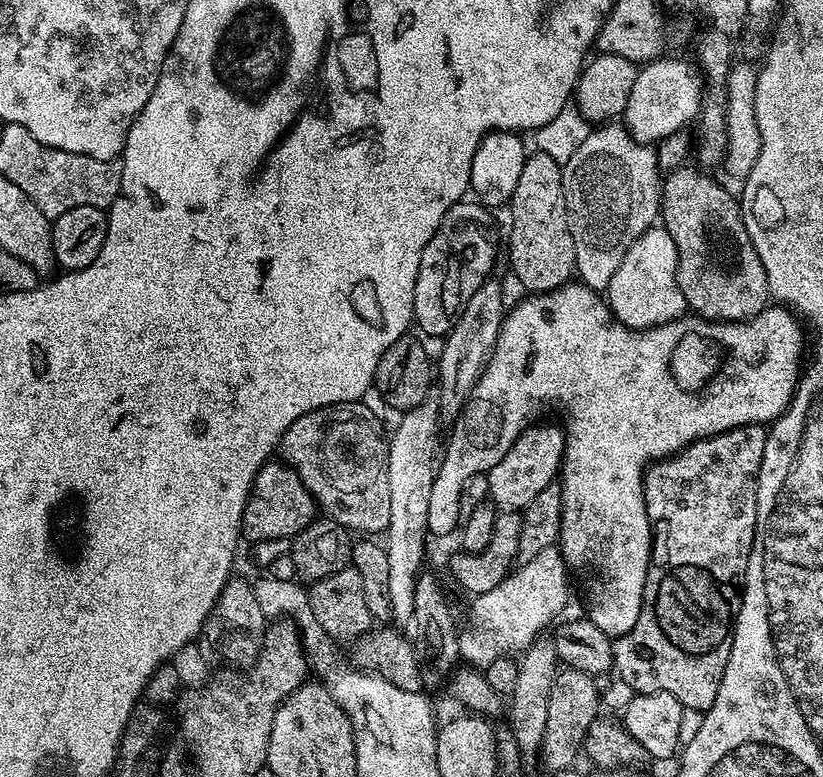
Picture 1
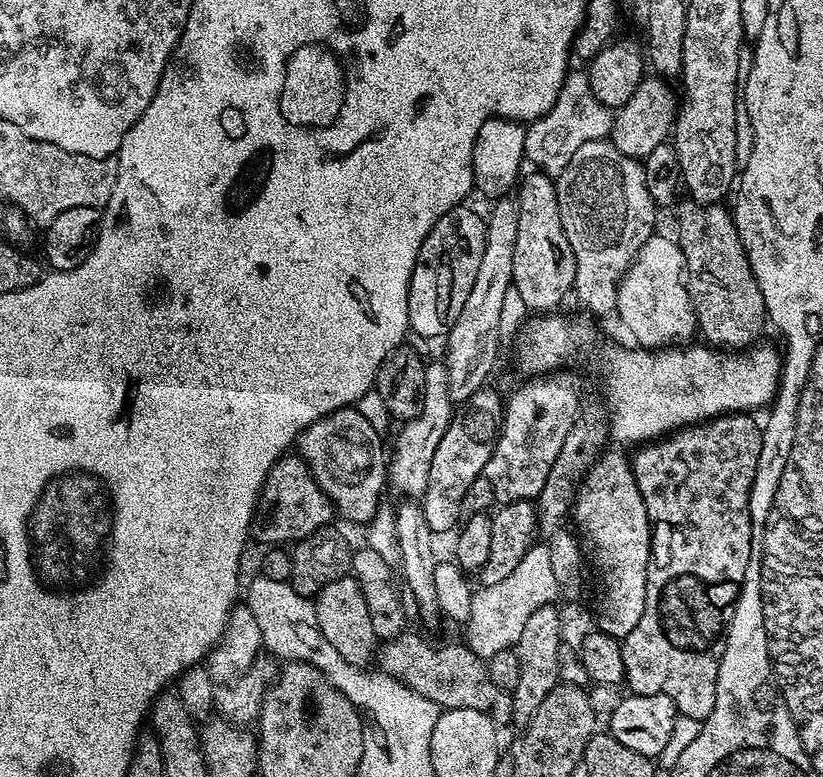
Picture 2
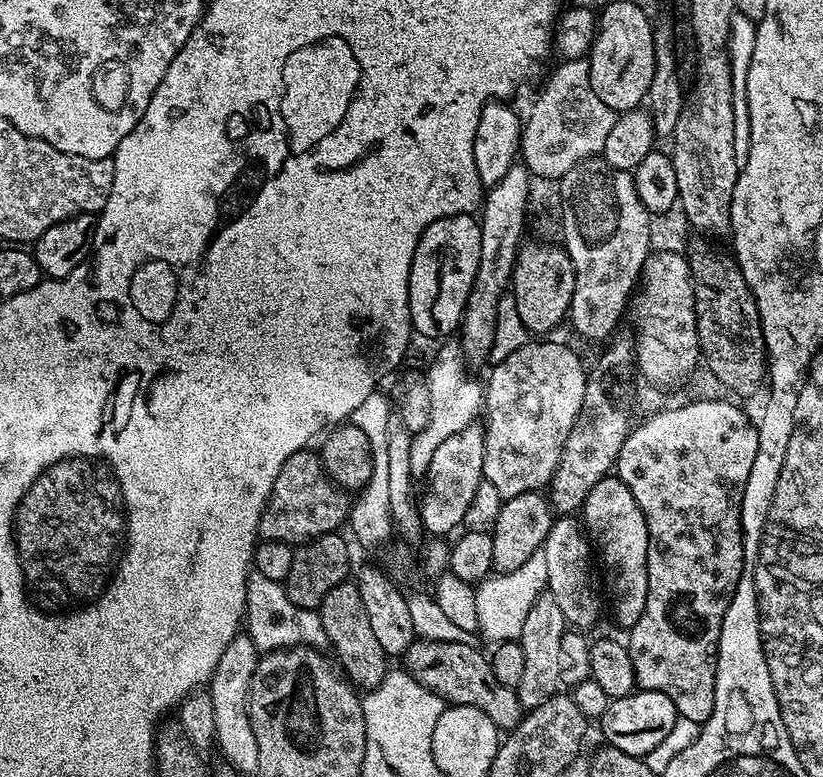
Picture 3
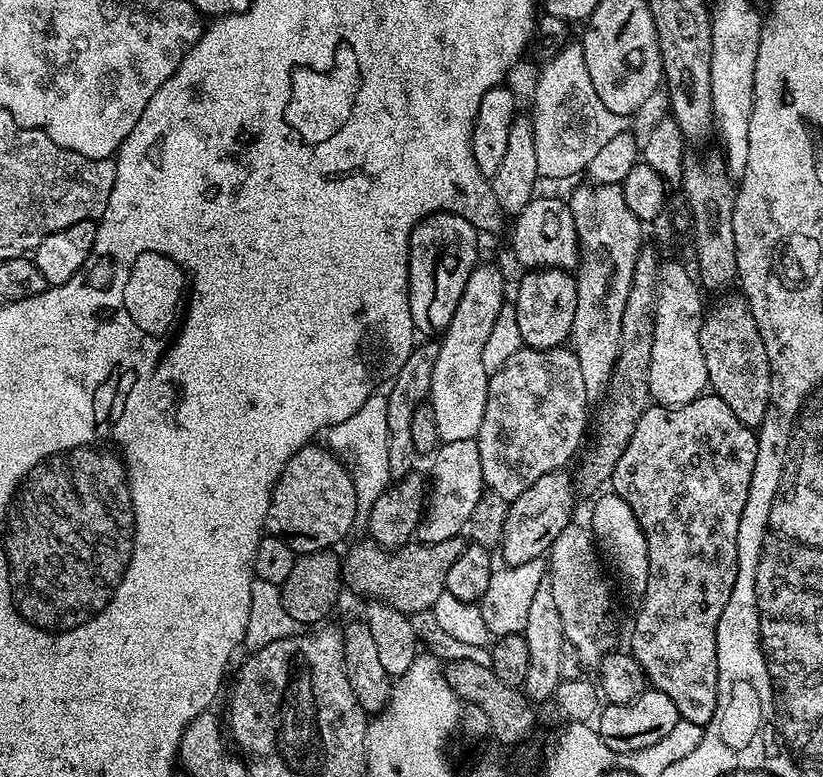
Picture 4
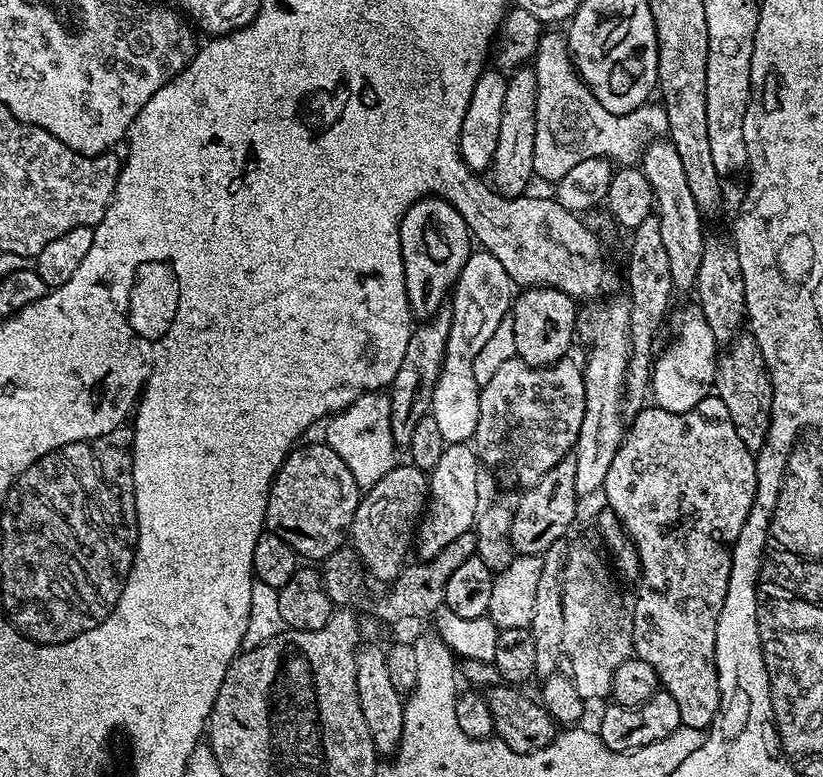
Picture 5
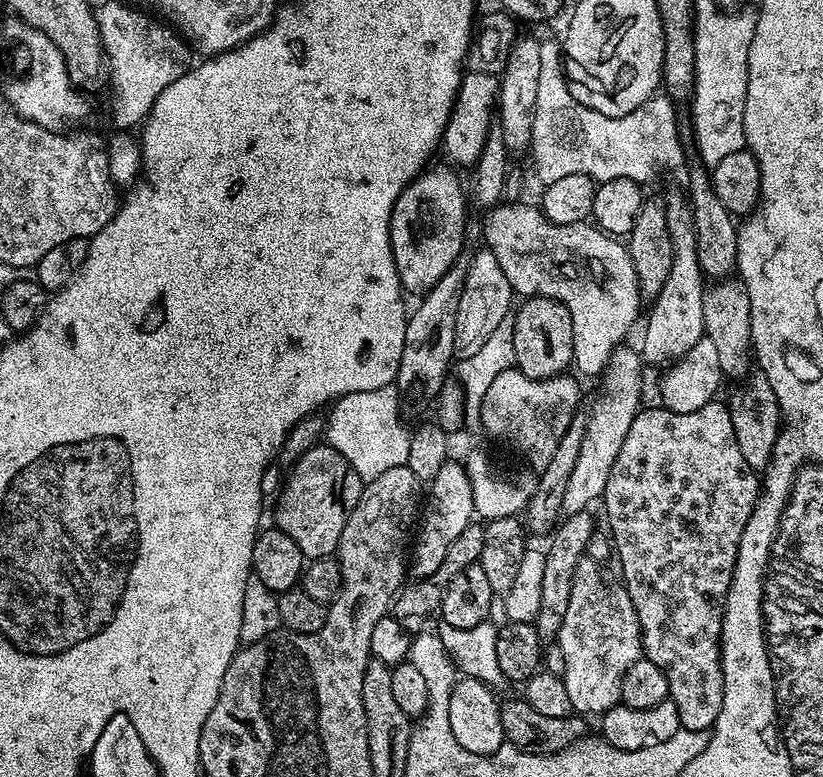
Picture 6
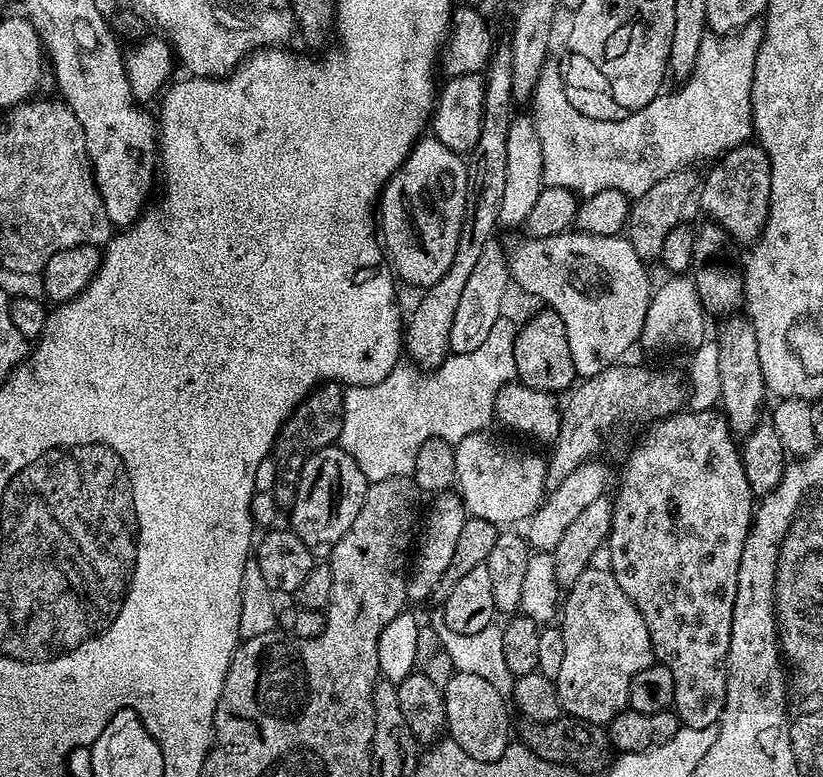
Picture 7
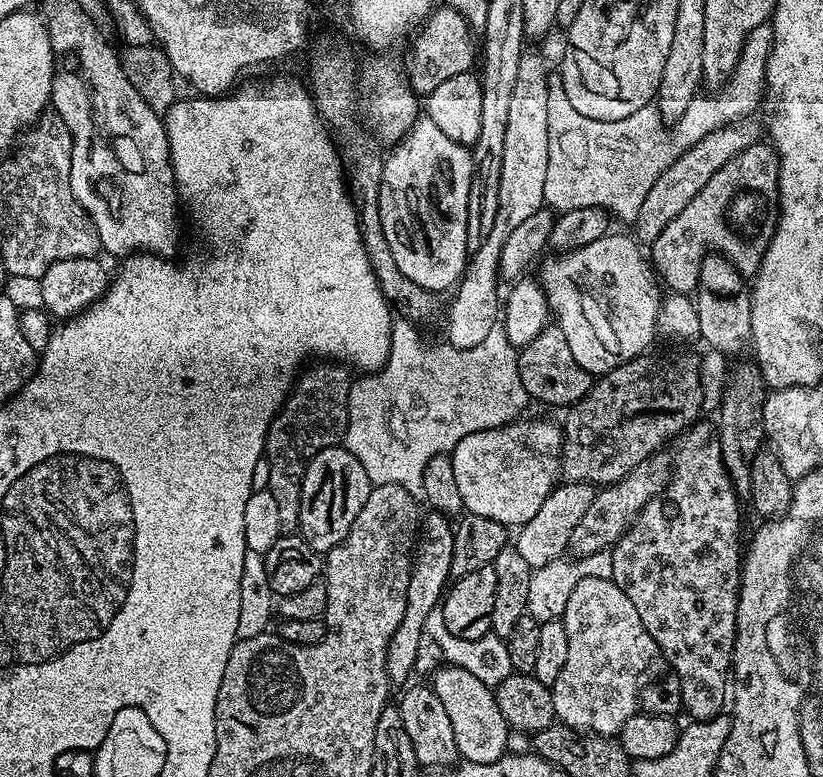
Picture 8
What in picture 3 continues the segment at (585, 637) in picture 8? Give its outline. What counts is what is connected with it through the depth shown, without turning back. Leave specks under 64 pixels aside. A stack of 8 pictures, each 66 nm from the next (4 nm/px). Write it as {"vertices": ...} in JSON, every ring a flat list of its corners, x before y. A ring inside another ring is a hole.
{"vertices":[[564,514,553,519,550,534,546,534,542,551,546,558,546,578,548,579,546,591,554,594,554,602,558,602,565,621,569,625,577,624,580,628,594,623,600,616,600,600,592,589,592,568,588,565,590,541,581,521,572,514]]}

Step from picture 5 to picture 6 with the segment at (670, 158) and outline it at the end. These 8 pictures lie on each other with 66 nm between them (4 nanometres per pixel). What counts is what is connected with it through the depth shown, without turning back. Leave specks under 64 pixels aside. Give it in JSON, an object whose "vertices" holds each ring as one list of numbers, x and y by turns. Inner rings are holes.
{"vertices":[[681,191,665,195,664,201,666,226,671,242,671,272,666,278,666,285,662,286,649,307,651,310,640,346,641,361,652,366,673,363,705,337,702,298,706,280,698,266,697,232,694,230,691,203]]}

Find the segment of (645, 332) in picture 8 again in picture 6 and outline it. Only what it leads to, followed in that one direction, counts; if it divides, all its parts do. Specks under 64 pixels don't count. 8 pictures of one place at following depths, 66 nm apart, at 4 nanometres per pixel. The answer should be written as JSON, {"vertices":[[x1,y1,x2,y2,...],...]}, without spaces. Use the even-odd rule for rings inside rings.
{"vertices":[[501,202,487,209,482,219,482,240,487,251,498,258,506,282,510,282,517,297,545,296,554,298,570,310,572,323,572,364,577,373,599,377,608,364,612,351,621,347,640,312,642,301,638,276,634,274,634,262,630,262,627,247,617,237,609,236,602,229,588,222,579,224,555,224,544,217,539,207,520,202]]}

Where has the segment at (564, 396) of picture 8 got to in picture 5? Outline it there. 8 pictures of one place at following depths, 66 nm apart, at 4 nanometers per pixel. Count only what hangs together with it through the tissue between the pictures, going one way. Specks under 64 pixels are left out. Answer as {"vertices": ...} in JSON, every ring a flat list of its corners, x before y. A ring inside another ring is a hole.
{"vertices":[[525,288,513,299,510,315,514,322,514,346,521,360,535,368,545,368,547,364,557,364,569,355,572,336,574,340,578,332,578,304,571,296,556,288]]}

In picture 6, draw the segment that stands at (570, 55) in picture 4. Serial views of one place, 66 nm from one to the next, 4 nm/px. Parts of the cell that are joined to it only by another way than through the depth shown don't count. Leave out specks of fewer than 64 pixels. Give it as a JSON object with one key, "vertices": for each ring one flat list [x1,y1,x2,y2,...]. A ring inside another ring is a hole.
{"vertices":[[545,39,540,53,542,67,538,74,538,102,534,102,530,157,541,185,558,182,558,178,566,178,568,174,590,176,597,182,614,178,645,182,667,168,679,166,684,152,676,137,677,105,667,95,657,94,625,116,607,116,595,107,579,104,572,97,564,81,564,68,560,65,562,48,557,41,555,44]]}

